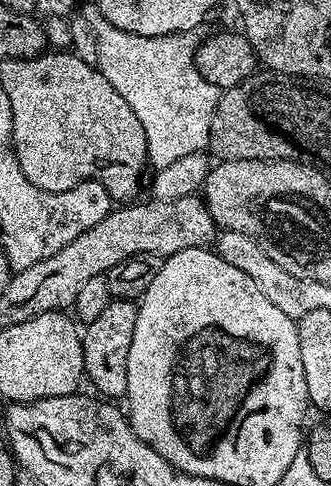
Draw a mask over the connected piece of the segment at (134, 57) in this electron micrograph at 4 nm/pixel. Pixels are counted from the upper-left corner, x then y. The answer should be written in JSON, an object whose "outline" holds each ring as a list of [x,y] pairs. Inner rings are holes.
{"outline":[[[97,17],[93,19],[95,33],[98,35],[97,70],[115,85],[115,93],[131,105],[135,117],[139,117],[139,125],[143,125],[145,144],[149,150],[148,162],[154,168],[171,165],[173,161],[187,154],[204,152],[209,147],[209,130],[213,114],[217,108],[219,88],[211,85],[199,73],[195,52],[198,40],[189,33],[171,33],[159,37],[139,37],[135,33],[127,33],[107,20]]]}

